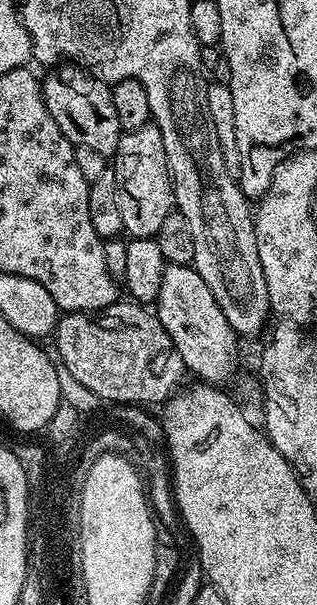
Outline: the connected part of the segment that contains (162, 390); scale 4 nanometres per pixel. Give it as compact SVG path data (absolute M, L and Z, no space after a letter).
M119 300L105 314L116 320L117 328L103 326L82 311L67 312L58 319L53 341L62 369L81 387L110 404L149 406L151 402L168 401L184 383L187 371L156 313L140 303Z

